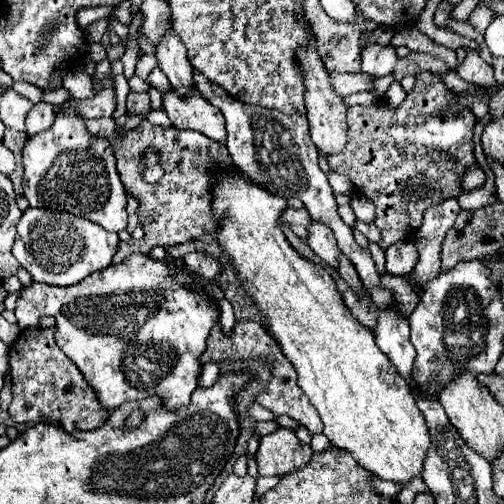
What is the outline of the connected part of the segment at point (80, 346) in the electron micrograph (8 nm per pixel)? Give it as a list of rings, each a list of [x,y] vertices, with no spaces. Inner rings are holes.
[[[132,253],[120,265],[110,265],[100,273],[96,271],[78,285],[56,287],[56,333],[68,335],[68,343],[60,343],[60,349],[82,371],[86,381],[94,387],[100,403],[108,411],[114,411],[124,401],[136,401],[150,395],[162,397],[164,407],[174,411],[182,405],[188,405],[192,391],[198,387],[198,377],[202,371],[200,357],[212,327],[220,319],[220,307],[204,287],[194,289],[174,281],[176,271],[178,269],[172,261],[156,261],[150,255]],[[82,299],[84,331],[80,323]]]

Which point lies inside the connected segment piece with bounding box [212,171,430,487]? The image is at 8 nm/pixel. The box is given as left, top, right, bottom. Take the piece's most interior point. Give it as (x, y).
(368, 411)

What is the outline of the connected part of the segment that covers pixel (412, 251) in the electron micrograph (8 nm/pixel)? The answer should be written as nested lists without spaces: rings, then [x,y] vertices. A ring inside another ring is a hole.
[[[400,241],[386,249],[386,271],[394,275],[408,275],[412,273],[418,261],[418,253],[412,241]]]

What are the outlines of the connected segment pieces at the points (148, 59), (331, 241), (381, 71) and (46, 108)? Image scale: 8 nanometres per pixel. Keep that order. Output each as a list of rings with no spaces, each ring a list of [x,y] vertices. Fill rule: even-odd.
[[[144,55],[144,57],[138,61],[138,65],[136,65],[136,75],[146,81],[146,79],[148,79],[148,73],[152,73],[154,67],[156,67],[156,57],[154,57],[154,55]]]
[[[312,219],[310,225],[308,225],[306,243],[310,245],[310,249],[312,249],[322,261],[326,261],[330,267],[338,267],[340,249],[338,249],[338,245],[336,245],[334,233],[332,233],[332,229],[328,229],[328,225]]]
[[[372,43],[362,51],[362,71],[372,77],[384,77],[394,71],[396,51],[392,45]]]
[[[36,103],[28,117],[26,117],[26,129],[28,129],[28,135],[36,135],[44,129],[48,129],[50,125],[54,123],[54,111],[52,111],[52,105],[48,103]]]

